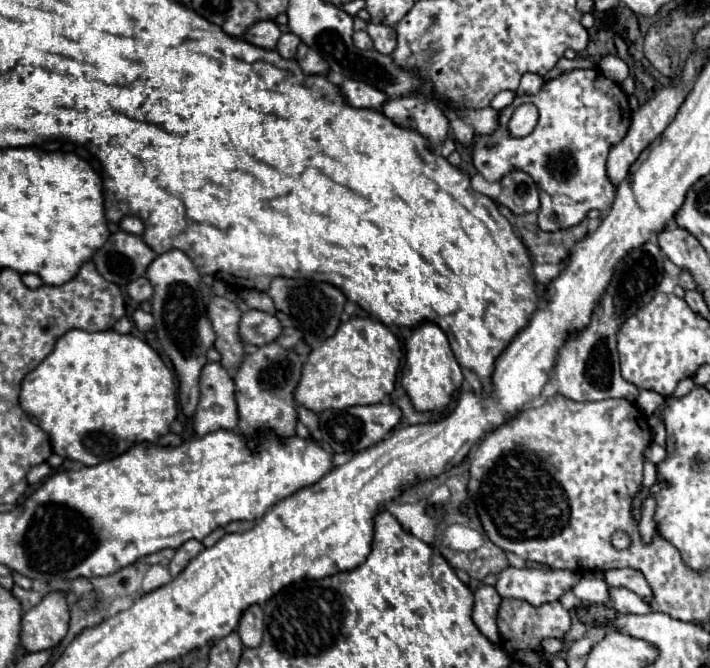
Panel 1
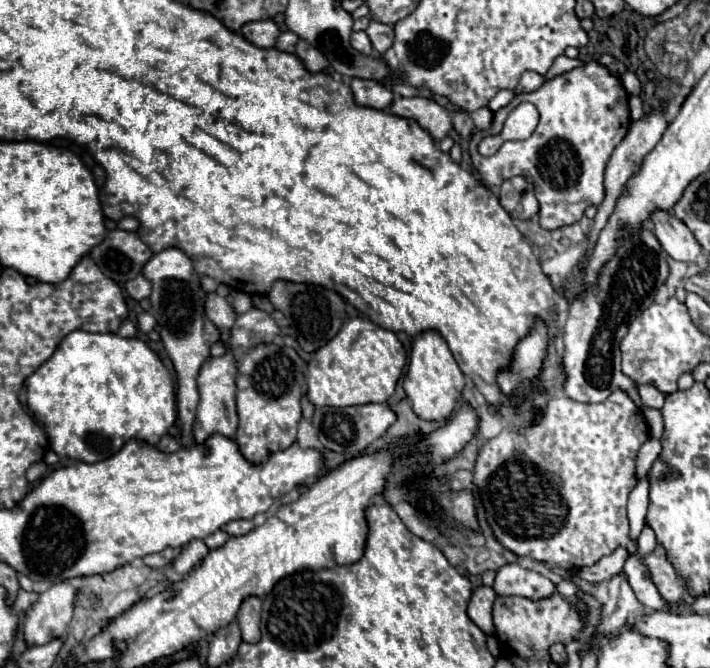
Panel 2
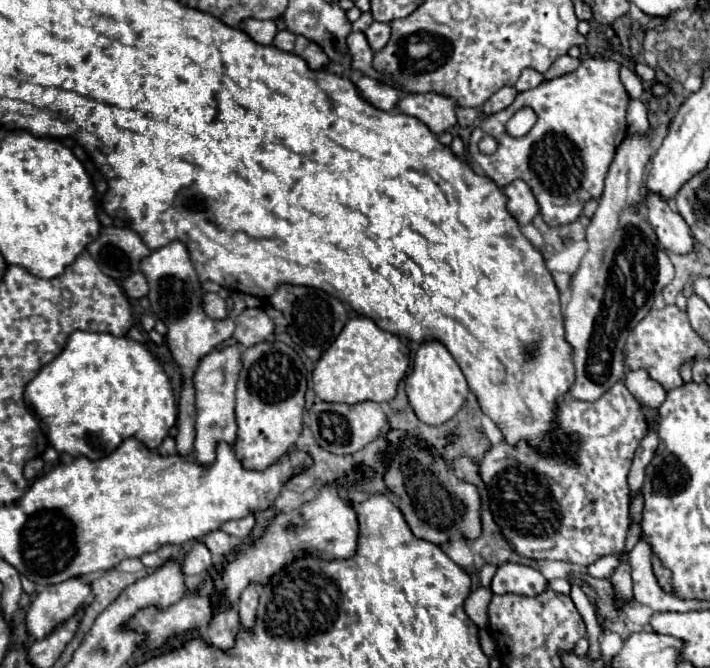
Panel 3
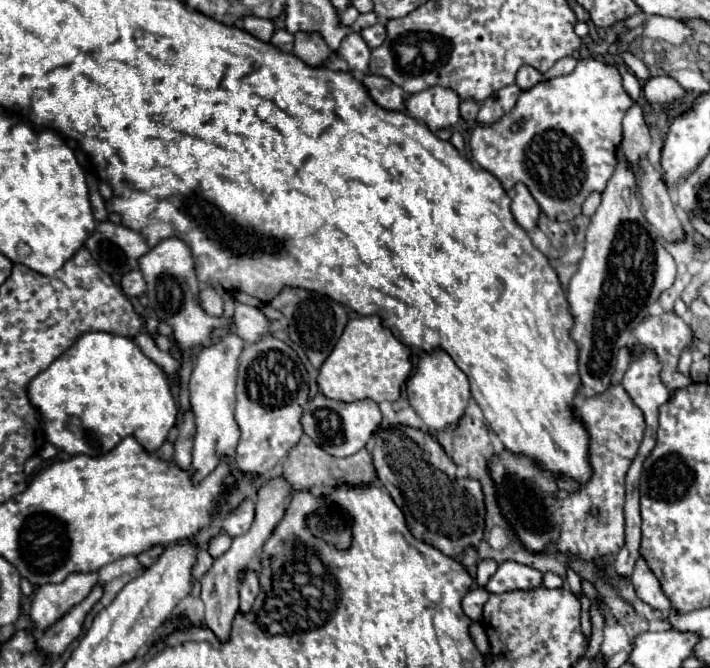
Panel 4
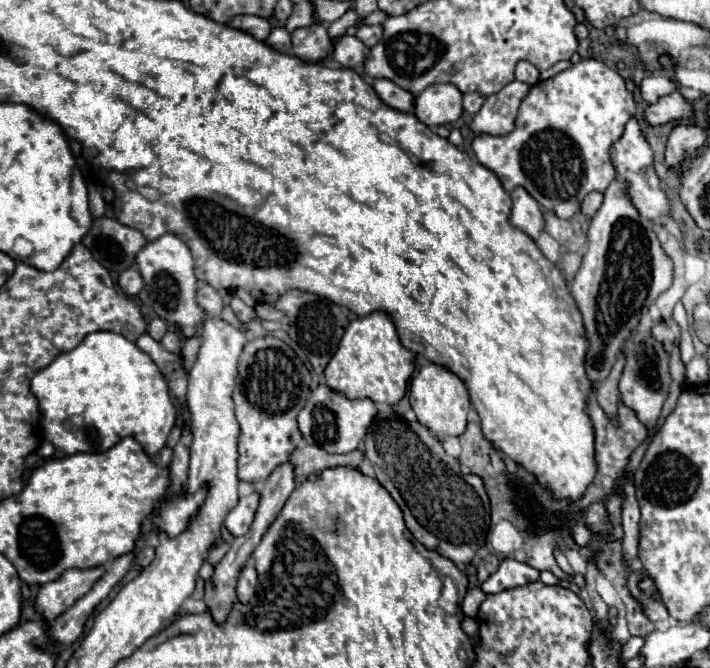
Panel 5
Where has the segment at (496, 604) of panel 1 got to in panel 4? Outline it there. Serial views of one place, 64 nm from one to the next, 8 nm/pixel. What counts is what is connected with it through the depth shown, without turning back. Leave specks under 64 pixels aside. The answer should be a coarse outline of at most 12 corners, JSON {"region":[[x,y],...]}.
{"region":[[474,588],[462,608],[472,622],[482,622],[482,606],[490,592]]}

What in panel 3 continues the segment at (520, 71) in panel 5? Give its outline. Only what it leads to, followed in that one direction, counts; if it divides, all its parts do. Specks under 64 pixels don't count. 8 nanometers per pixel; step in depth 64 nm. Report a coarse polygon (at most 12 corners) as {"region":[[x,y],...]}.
{"region":[[526,68],[514,88],[518,92],[536,88],[544,76]]}

